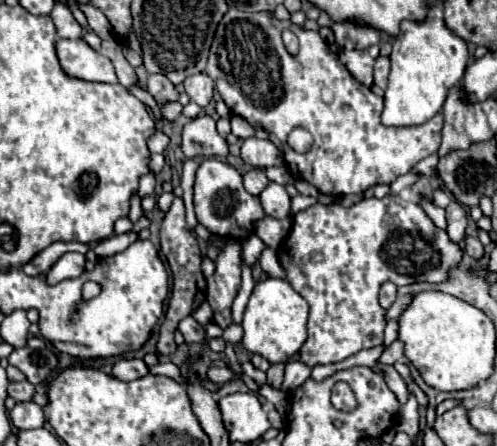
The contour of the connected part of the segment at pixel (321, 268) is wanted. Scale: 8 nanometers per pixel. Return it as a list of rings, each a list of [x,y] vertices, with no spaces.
[[[384,196],[384,198],[364,198],[360,200],[358,204],[350,206],[350,208],[344,208],[340,204],[314,204],[302,212],[296,212],[294,218],[292,218],[292,228],[290,228],[290,234],[286,236],[286,240],[280,244],[280,248],[276,250],[278,254],[278,260],[282,264],[282,268],[286,270],[286,280],[290,282],[290,286],[310,304],[310,314],[308,314],[308,340],[304,342],[304,346],[300,348],[300,360],[304,364],[308,364],[310,368],[314,368],[316,364],[332,364],[332,362],[340,362],[364,348],[374,348],[378,344],[382,344],[382,338],[384,338],[384,326],[386,326],[386,310],[378,304],[378,288],[382,282],[394,282],[396,286],[406,286],[406,284],[414,284],[414,282],[442,282],[446,280],[448,276],[448,270],[454,268],[460,258],[462,258],[462,248],[460,244],[454,244],[450,242],[448,234],[444,230],[438,230],[432,220],[426,216],[426,212],[422,210],[420,204],[414,204],[414,202],[404,202],[402,198],[398,196]]]

